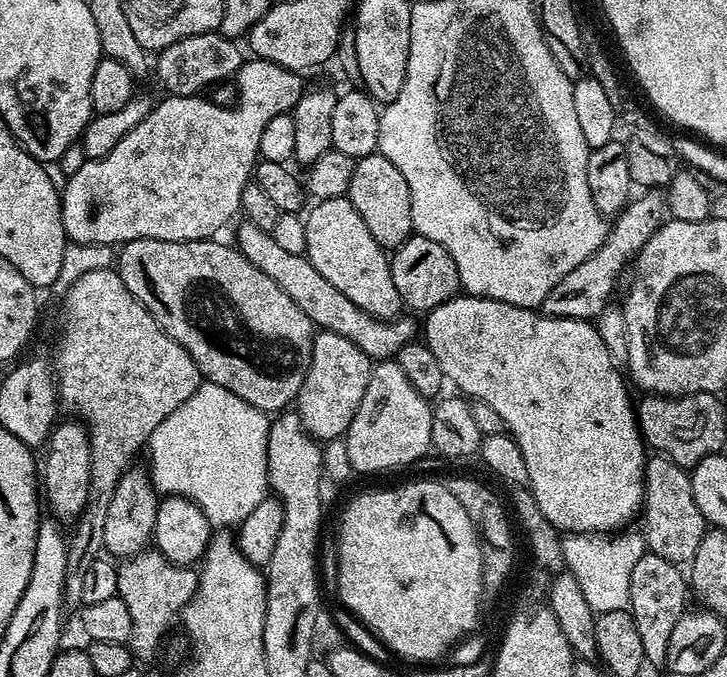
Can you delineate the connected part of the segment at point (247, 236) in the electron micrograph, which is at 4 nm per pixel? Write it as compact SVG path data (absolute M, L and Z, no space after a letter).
M247 222L241 225L236 232L236 240L234 239L235 247L239 248L254 266L258 266L258 270L262 270L266 278L274 278L274 282L278 282L278 286L286 290L286 294L290 294L290 299L298 305L298 310L302 310L302 314L306 314L306 318L310 318L317 329L342 334L342 338L350 338L354 346L361 348L376 362L395 357L396 351L406 346L417 335L417 321L415 324L412 320L404 320L405 318L380 320L376 316L366 314L361 308L354 306L354 302L350 302L350 298L346 298L342 290L330 286L330 282L326 282L326 278L322 278L322 274L314 270L307 255L295 256L290 249L283 248L275 240L277 237L273 233L258 230L258 226Z

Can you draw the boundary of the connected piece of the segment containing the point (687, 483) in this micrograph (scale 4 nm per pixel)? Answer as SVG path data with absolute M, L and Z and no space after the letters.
M659 454L647 457L644 465L644 507L642 509L642 531L647 551L658 554L658 558L666 558L666 562L681 566L691 565L698 554L698 546L702 546L702 538L706 525L702 518L702 510L698 510L698 502L694 502L694 486L689 469L678 466L678 462L670 462L670 458Z

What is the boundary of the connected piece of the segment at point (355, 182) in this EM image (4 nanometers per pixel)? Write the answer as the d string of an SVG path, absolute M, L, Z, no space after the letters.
M373 154L356 161L354 178L350 178L347 198L354 210L358 210L362 222L366 222L374 242L378 242L380 248L395 250L414 235L410 214L410 186L406 186L402 170L398 170L398 166L390 162L390 158Z

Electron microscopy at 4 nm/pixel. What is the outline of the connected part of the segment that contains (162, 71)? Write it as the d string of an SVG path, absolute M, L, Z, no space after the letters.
M219 31L203 32L202 34L194 34L182 38L178 42L174 42L170 46L159 49L157 58L154 60L154 72L156 68L156 76L164 83L164 92L173 96L194 96L203 93L207 84L216 84L219 80L235 77L240 65L244 63L245 53L240 53L240 48L235 39L220 35Z

